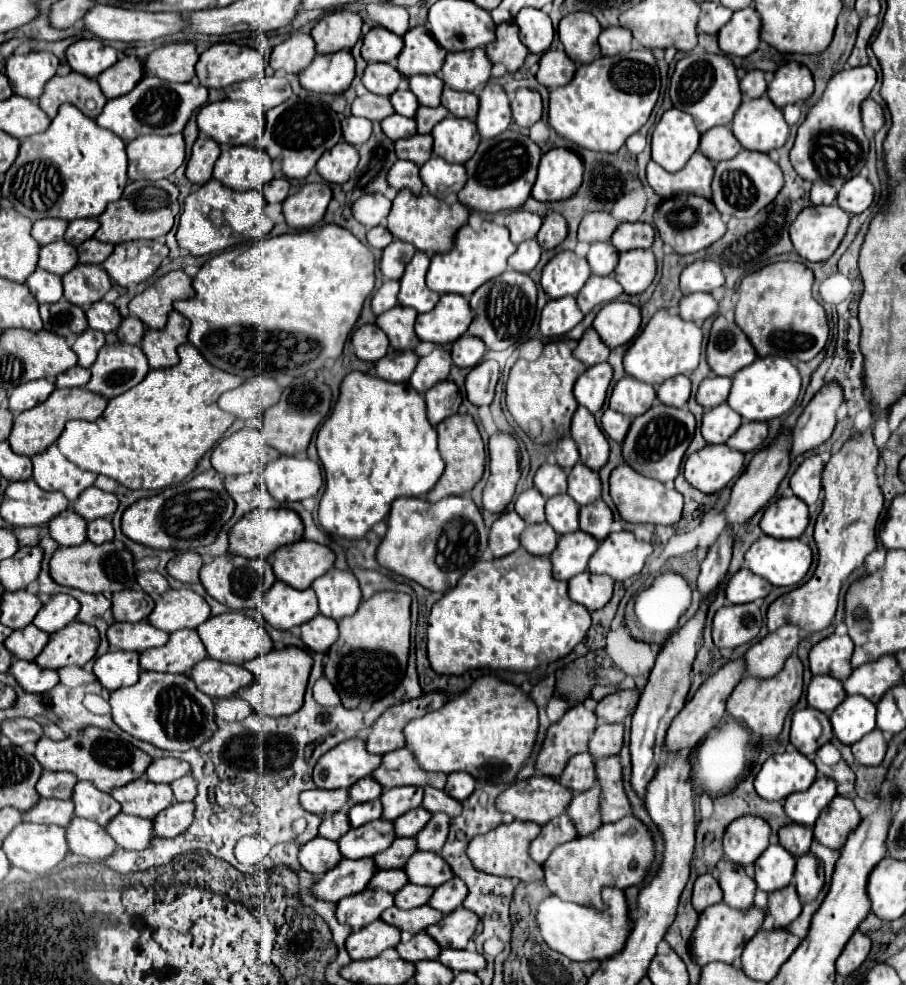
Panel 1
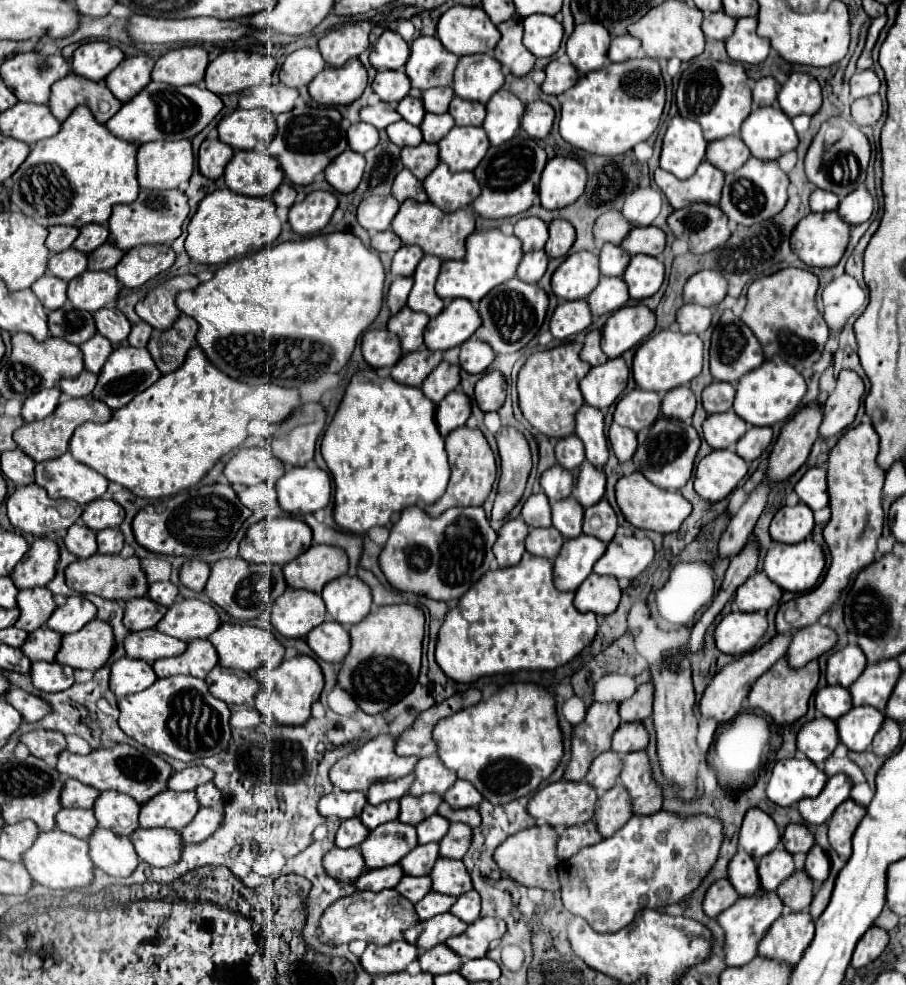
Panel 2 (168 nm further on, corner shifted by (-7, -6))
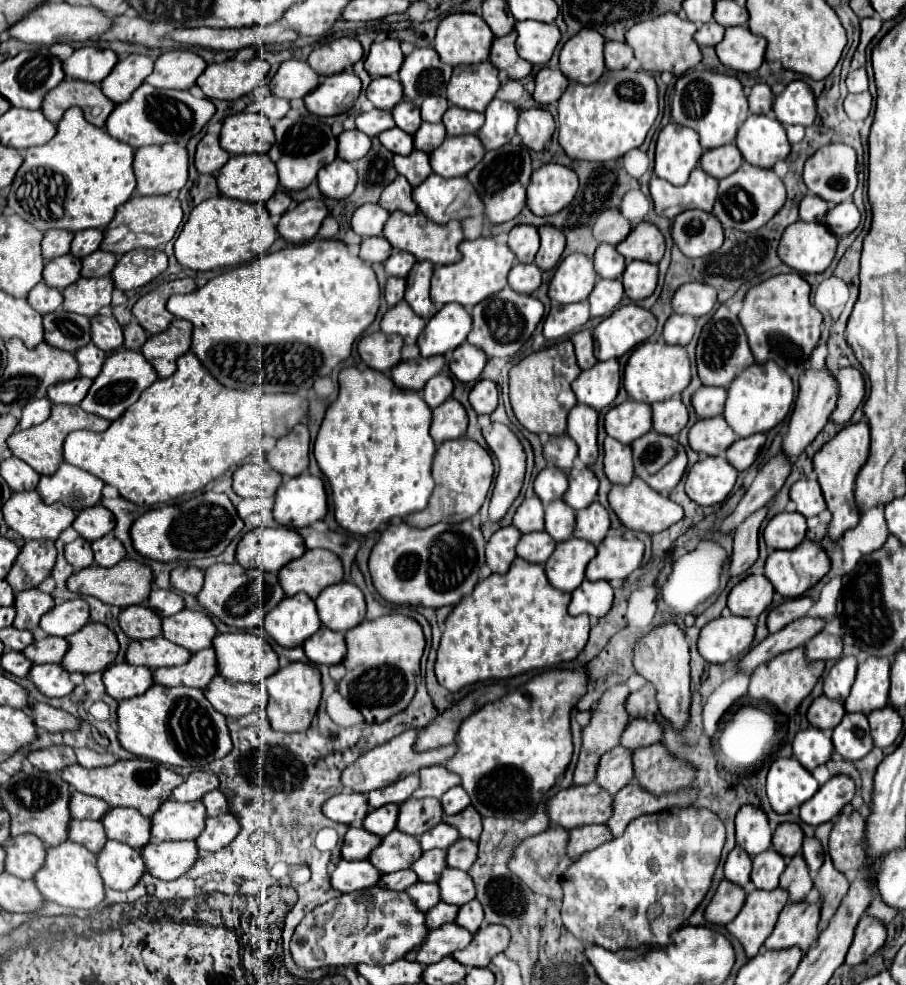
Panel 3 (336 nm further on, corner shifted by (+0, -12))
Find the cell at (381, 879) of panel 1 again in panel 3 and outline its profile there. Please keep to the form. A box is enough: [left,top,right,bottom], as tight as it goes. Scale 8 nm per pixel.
[406,881,440,911]

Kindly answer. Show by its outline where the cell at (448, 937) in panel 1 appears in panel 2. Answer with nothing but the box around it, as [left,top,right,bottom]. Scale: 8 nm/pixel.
[445,917,505,959]

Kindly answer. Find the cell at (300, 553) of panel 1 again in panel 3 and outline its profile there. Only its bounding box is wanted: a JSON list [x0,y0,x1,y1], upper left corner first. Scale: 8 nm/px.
[278,549,344,599]

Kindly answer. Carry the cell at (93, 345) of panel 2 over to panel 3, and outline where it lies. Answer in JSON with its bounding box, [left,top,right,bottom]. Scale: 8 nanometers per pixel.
[76,343,106,379]

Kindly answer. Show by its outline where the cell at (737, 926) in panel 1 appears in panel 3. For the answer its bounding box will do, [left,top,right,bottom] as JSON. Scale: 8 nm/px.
[726,889,786,957]

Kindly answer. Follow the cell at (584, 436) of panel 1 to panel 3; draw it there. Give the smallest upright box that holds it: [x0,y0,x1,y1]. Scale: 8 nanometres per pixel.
[568,403,598,465]

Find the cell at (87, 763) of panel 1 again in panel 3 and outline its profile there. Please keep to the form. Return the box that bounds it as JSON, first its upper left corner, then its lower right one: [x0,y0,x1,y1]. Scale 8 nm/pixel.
[62,759,184,817]

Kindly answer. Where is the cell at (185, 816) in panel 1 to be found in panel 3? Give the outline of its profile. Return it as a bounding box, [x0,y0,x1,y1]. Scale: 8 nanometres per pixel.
[196,813,240,851]

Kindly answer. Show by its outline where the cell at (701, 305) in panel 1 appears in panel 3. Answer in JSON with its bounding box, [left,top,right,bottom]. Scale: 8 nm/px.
[664,315,696,347]

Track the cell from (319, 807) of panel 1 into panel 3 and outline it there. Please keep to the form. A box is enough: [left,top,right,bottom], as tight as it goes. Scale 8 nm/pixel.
[324,793,368,825]

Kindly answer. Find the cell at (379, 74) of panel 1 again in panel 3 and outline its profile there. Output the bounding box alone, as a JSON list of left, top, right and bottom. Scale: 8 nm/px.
[366,77,404,111]

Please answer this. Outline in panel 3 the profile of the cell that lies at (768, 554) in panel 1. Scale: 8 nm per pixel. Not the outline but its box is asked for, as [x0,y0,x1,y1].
[766,539,830,599]

